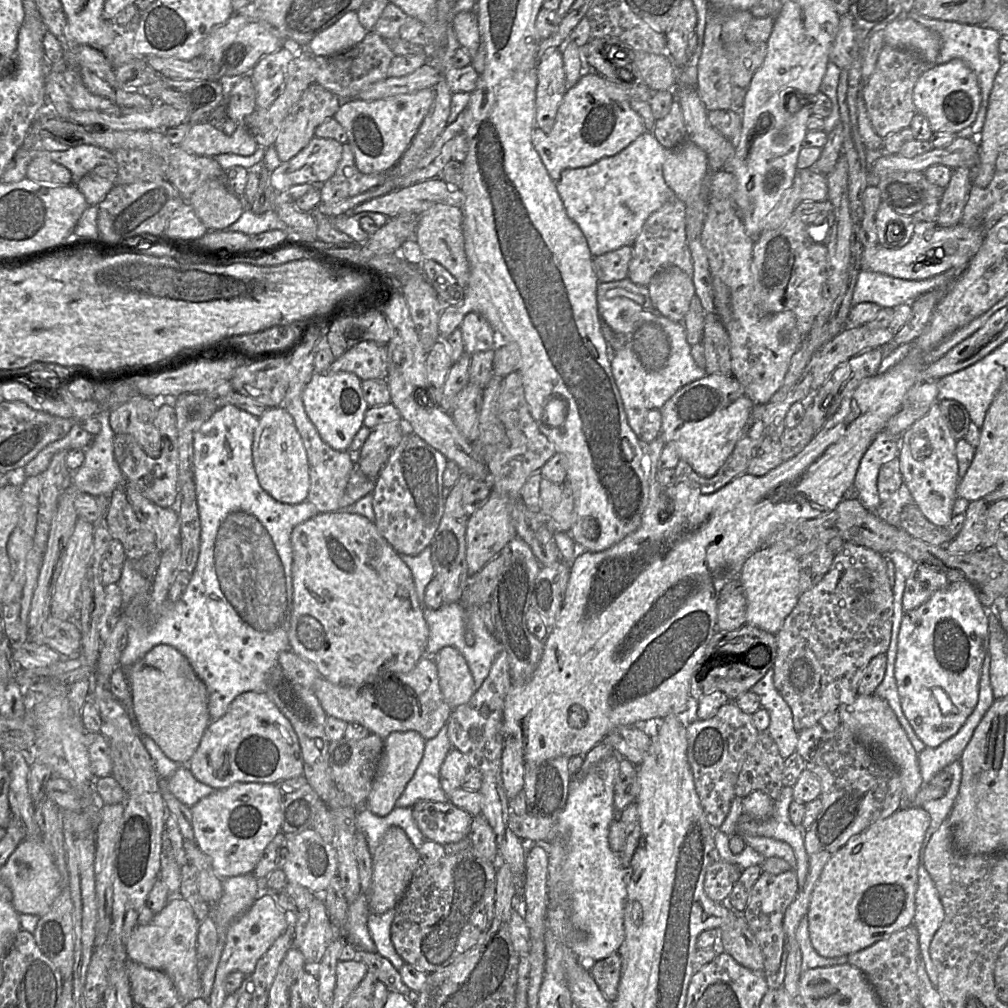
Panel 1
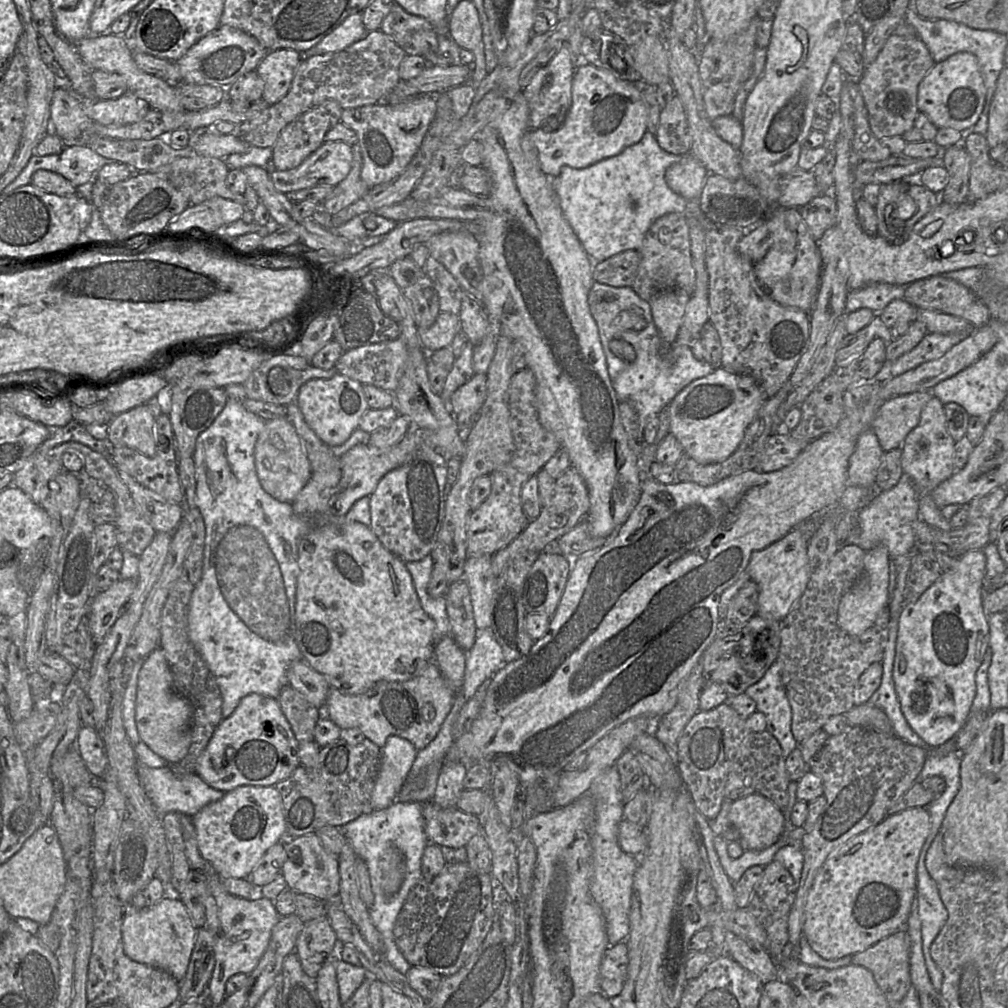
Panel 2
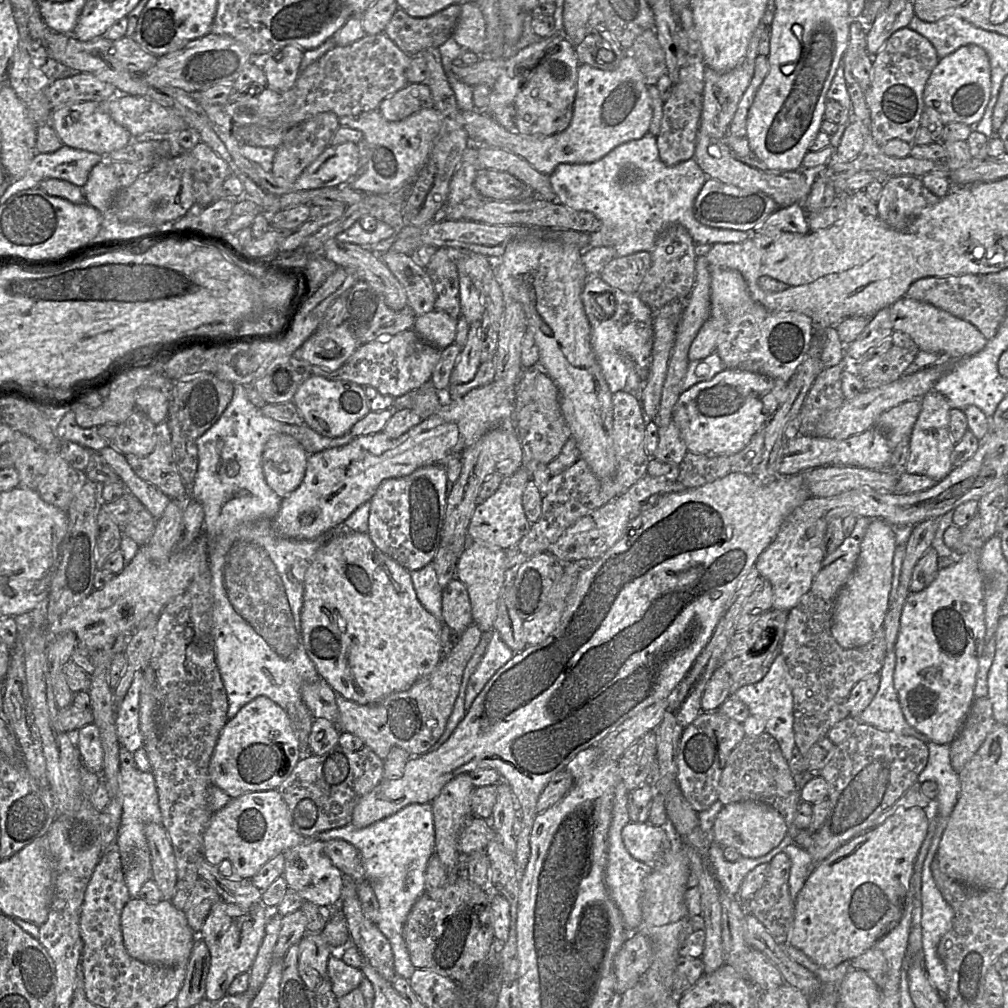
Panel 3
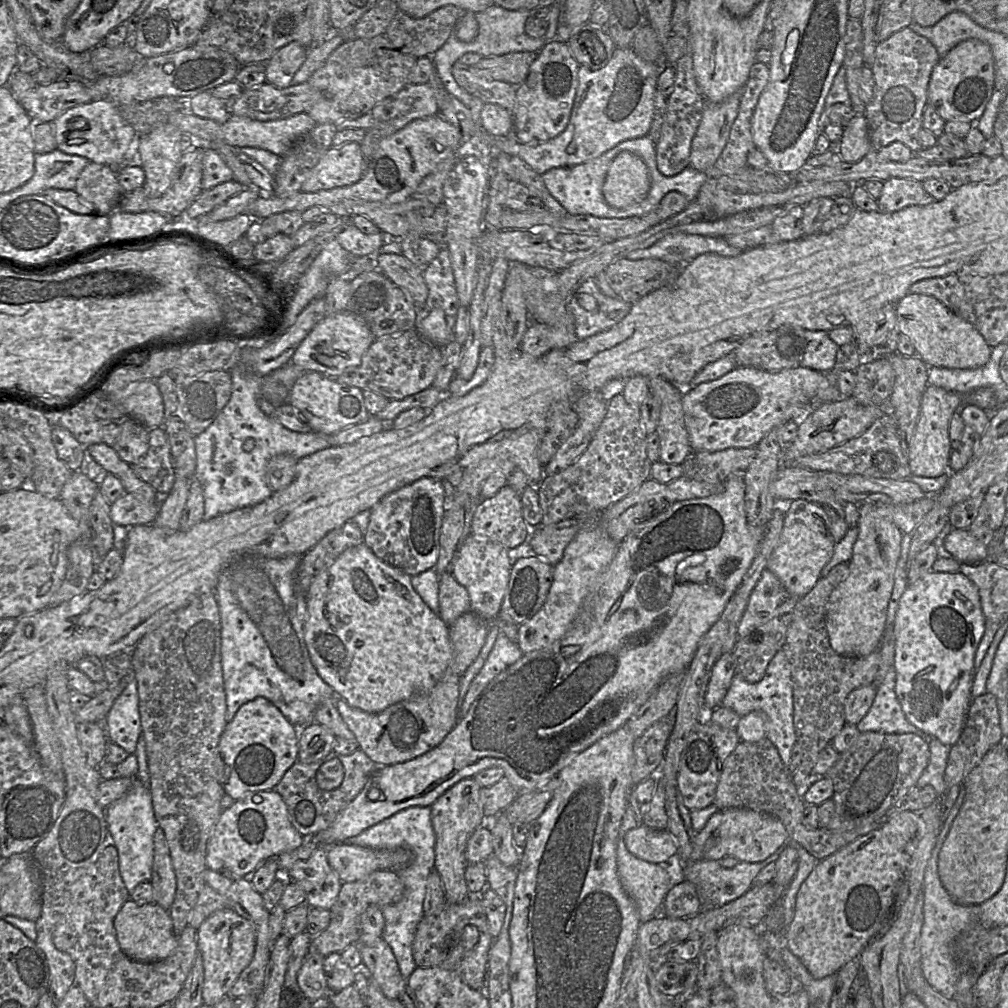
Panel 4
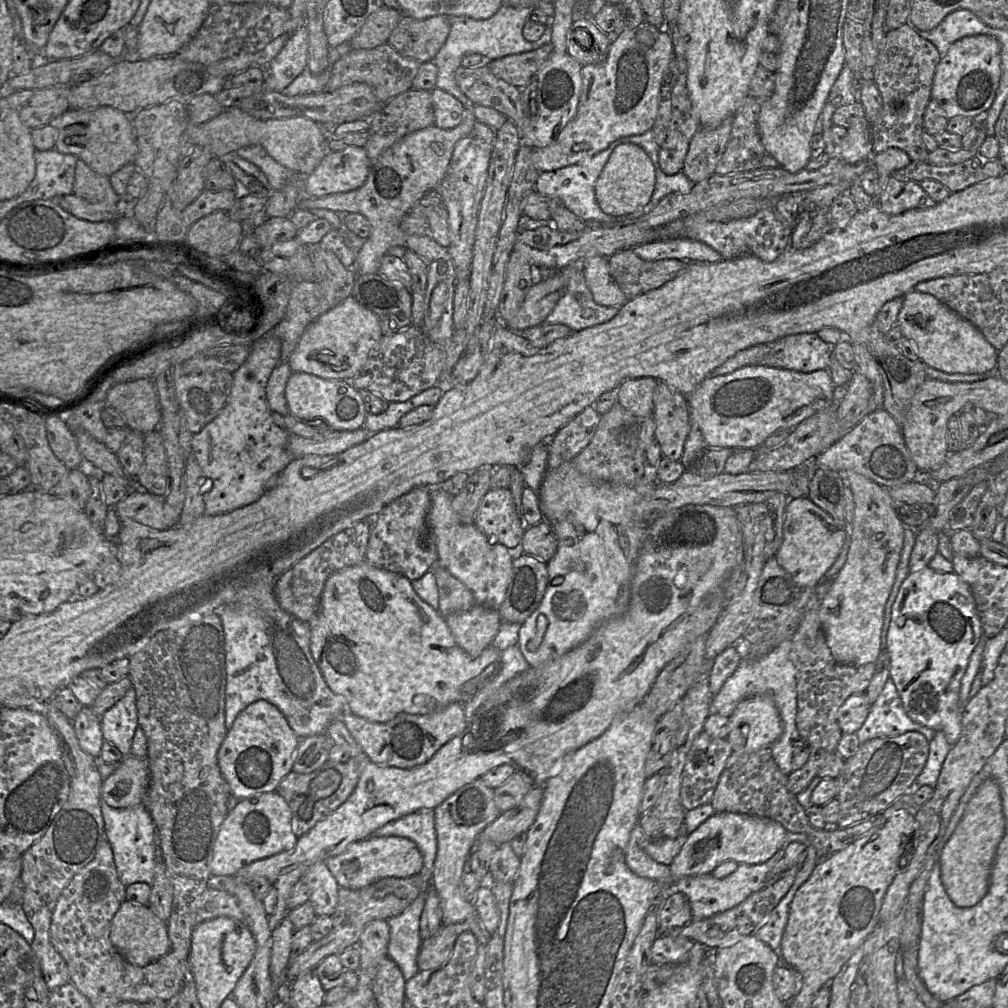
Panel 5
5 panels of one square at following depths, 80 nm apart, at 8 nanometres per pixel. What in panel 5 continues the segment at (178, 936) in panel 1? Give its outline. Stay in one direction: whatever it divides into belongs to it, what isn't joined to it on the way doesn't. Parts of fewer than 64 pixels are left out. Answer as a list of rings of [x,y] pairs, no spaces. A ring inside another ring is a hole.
[[[125,901],[111,922],[110,940],[118,953],[129,963],[146,966],[170,952],[167,922],[162,921],[148,905]]]

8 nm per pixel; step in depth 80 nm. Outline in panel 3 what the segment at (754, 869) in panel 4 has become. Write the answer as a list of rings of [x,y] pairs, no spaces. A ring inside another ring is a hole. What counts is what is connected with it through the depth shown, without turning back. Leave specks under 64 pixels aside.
[[[786,835],[776,848],[764,856],[759,858],[740,857],[735,862],[729,862],[724,858],[724,849],[718,843],[711,841],[709,849],[711,871],[720,886],[720,890],[730,896],[738,897],[745,876],[758,865],[769,863],[792,843],[794,840]]]

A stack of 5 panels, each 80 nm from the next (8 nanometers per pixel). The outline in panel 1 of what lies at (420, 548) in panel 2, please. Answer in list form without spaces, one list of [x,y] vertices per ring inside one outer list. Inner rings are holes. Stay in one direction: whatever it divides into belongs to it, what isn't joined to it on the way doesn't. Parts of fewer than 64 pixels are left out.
[[[405,431],[376,479],[372,492],[374,524],[397,554],[416,556],[429,547],[444,511],[445,456],[419,436]]]

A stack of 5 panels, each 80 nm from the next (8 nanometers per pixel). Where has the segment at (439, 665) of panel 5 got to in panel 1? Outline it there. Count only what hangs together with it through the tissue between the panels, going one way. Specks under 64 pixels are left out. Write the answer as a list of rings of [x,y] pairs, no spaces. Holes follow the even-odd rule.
[[[346,511],[319,513],[296,525],[291,533],[292,563],[292,613],[288,639],[290,650],[312,664],[319,676],[339,686],[357,686],[369,677],[381,672],[407,673],[426,655],[429,629],[419,607],[412,574],[390,544],[378,533],[373,522],[367,518]]]

